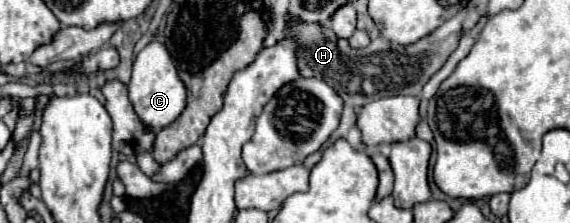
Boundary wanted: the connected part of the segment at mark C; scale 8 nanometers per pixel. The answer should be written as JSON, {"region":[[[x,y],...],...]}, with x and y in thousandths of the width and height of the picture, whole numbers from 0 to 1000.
{"region":[[[277,179],[260,188],[256,215],[239,251],[232,359],[225,377],[225,422],[228,422],[228,457],[232,457],[246,547],[263,592],[281,592],[284,574],[302,556],[319,511],[319,493],[326,475],[326,386],[312,350],[305,278],[284,188],[277,188]]]}

